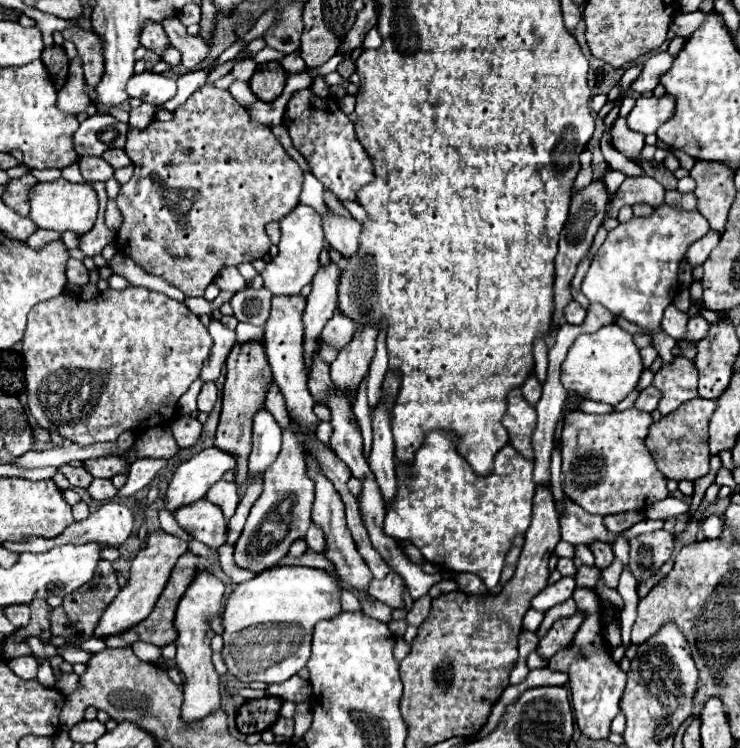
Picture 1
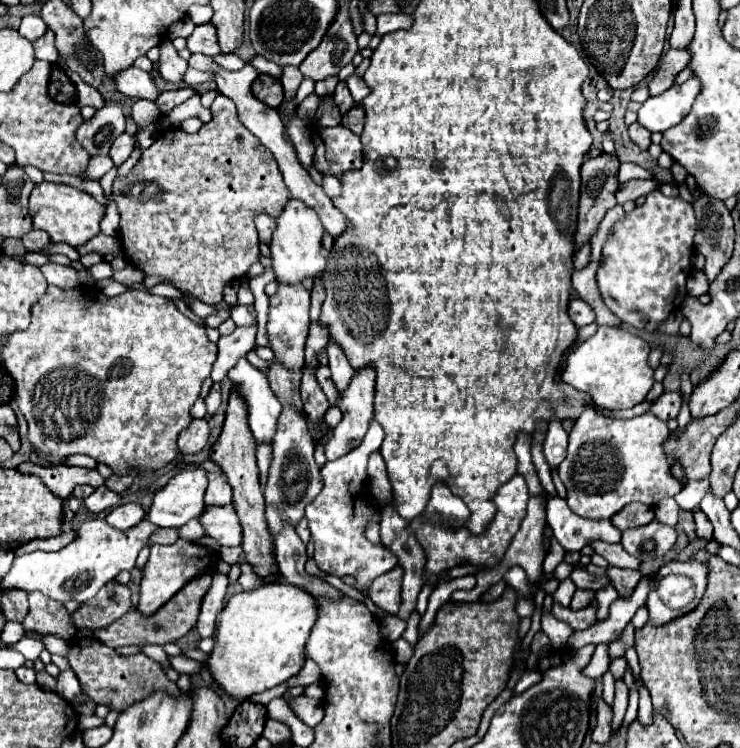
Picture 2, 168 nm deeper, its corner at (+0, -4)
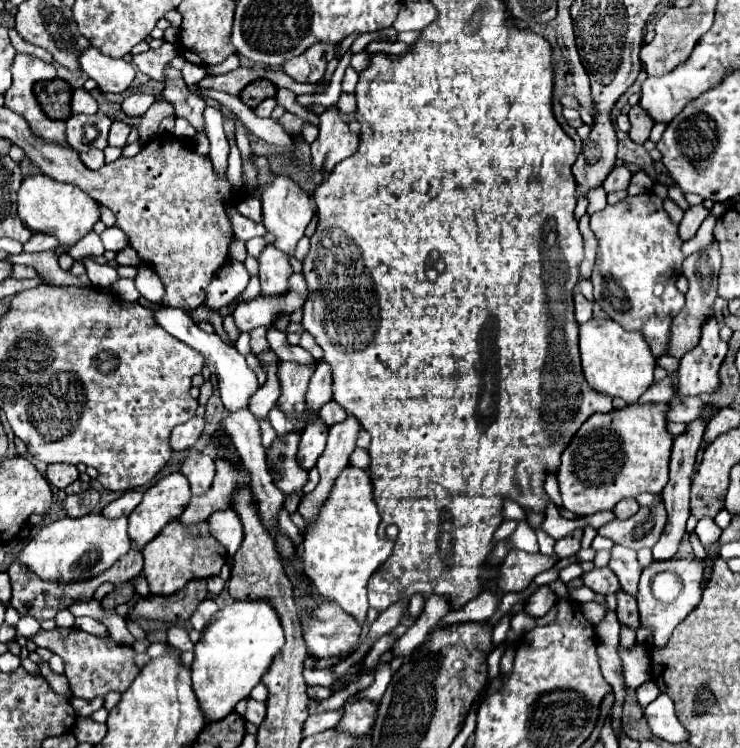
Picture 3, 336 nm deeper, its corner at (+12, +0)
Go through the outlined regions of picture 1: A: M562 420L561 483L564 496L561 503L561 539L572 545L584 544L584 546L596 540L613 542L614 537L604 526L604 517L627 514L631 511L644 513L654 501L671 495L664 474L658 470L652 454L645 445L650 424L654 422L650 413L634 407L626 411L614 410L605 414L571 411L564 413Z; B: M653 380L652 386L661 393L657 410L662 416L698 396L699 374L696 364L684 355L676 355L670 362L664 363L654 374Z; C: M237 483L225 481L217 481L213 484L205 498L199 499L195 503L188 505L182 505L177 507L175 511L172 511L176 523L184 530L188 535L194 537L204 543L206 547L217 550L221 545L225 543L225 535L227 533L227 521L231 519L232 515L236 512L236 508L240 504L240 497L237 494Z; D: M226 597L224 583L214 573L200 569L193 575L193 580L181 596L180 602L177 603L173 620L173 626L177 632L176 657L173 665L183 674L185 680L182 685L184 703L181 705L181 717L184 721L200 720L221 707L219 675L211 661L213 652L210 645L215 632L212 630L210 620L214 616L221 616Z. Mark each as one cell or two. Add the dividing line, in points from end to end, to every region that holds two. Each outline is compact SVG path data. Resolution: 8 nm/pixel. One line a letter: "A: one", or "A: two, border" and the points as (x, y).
A: two, border (564, 495), (571, 498), (585, 510), (598, 514), (602, 518)
B: one
C: two, border (205, 498), (219, 508), (226, 522)
D: one

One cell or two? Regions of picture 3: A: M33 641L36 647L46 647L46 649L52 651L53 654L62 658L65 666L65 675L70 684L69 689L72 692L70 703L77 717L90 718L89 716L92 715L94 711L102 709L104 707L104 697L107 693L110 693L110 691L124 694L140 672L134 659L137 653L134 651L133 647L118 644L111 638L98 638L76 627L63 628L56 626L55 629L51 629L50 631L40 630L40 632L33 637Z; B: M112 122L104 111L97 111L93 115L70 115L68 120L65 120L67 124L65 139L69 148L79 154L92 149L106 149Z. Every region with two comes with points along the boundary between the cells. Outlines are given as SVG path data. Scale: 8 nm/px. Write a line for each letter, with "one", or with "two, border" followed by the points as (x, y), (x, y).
A: two, border (72, 696), (78, 696), (88, 701), (96, 696), (103, 697)
B: one

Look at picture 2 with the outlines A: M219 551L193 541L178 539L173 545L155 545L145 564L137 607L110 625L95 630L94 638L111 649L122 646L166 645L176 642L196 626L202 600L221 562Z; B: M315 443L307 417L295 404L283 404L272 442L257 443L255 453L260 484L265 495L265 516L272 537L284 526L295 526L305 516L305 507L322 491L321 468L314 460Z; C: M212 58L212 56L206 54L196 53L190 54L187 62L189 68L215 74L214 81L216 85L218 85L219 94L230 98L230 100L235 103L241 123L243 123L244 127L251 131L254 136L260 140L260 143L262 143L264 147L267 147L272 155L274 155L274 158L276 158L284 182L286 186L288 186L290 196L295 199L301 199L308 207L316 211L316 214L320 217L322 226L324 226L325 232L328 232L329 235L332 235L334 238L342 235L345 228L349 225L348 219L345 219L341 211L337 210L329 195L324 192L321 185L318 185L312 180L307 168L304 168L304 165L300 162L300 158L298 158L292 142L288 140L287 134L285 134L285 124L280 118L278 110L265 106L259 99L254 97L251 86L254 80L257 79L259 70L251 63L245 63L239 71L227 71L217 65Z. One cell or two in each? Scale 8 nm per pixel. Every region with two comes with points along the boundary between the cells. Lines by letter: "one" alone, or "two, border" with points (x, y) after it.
A: two, border (212, 572), (202, 573), (193, 578), (168, 602), (150, 614), (142, 614), (134, 609)
B: two, border (271, 442), (272, 458), (264, 486)
C: one

